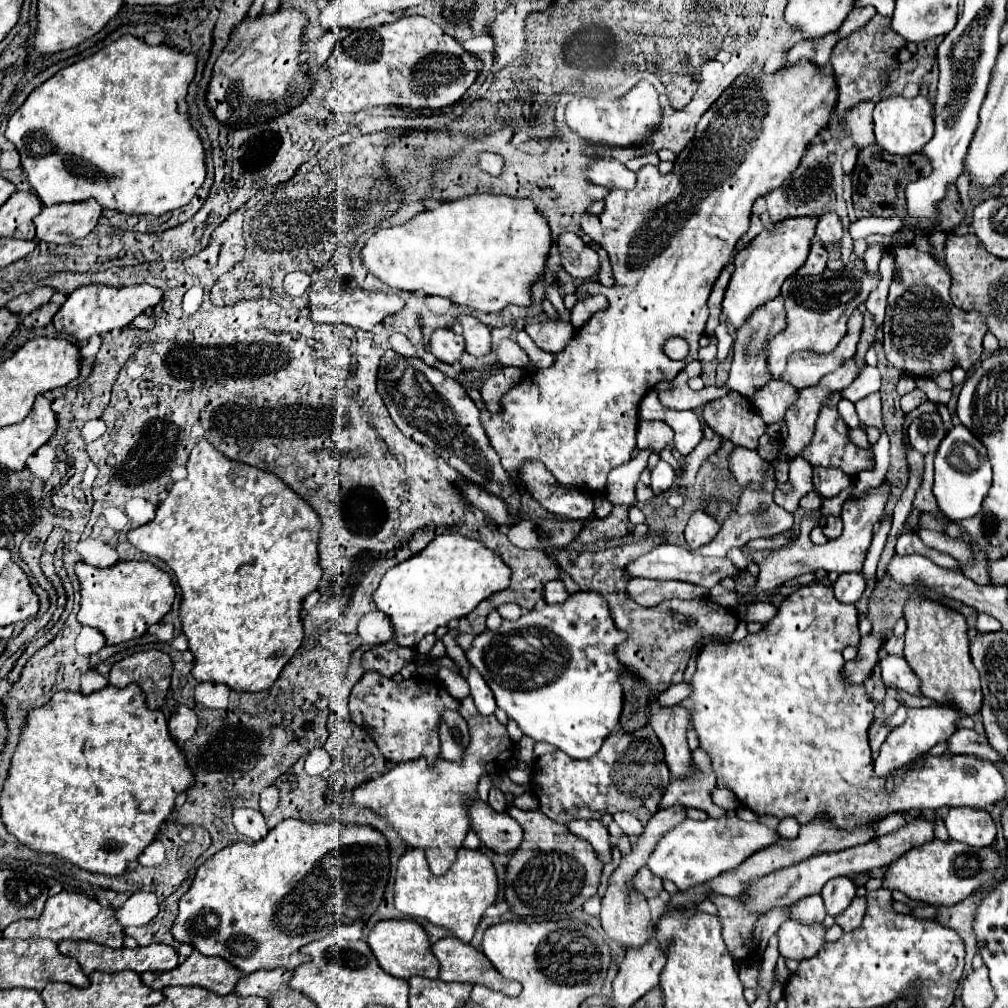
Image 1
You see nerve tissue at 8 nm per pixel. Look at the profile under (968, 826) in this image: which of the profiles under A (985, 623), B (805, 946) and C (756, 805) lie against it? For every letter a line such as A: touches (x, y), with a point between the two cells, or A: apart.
A: apart
B: apart
C: touches (967, 808)

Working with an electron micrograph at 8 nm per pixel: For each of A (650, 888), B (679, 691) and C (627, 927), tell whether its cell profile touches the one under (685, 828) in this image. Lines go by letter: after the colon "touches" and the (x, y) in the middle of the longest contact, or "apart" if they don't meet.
A: touches (653, 872)
B: apart
C: touches (661, 836)

